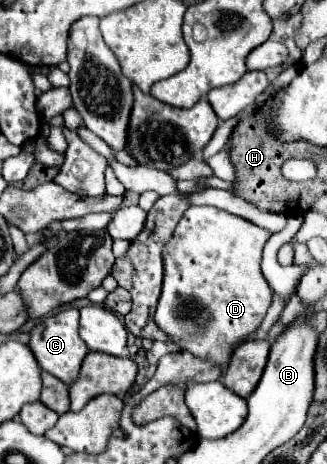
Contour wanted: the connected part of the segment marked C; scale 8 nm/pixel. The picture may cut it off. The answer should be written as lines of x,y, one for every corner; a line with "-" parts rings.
66,309
60,311
48,319
44,319
42,323
38,323
32,331
30,331
30,349
34,351
36,361
40,363
40,367
48,373
52,373
54,377
58,377
62,383
72,385
74,379
78,379
80,375
80,365
88,353
86,343
80,339
78,335
78,323
80,323
80,315
78,309

